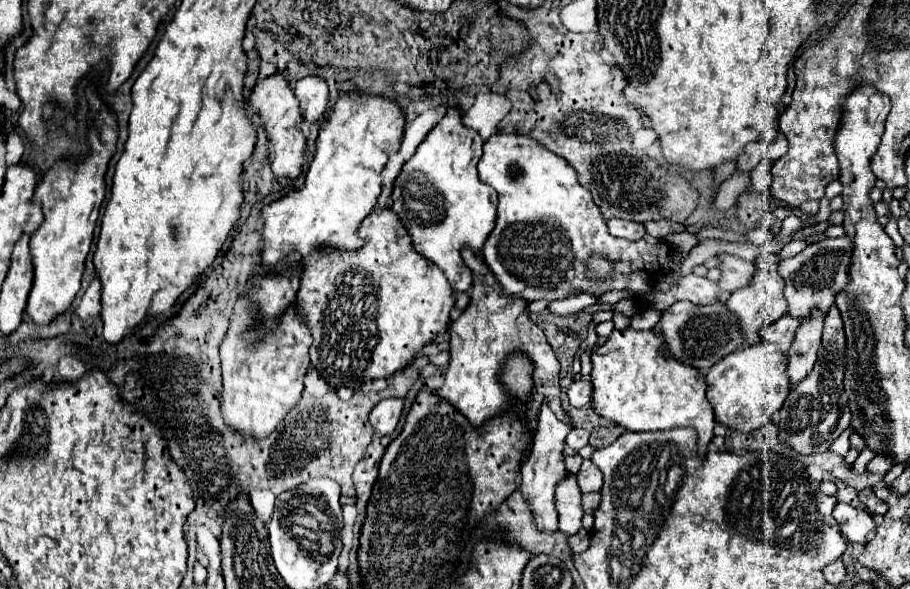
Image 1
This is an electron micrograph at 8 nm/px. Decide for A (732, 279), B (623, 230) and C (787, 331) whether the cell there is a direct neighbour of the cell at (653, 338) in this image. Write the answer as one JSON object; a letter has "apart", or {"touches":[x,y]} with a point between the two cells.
{"A":"apart","B":"apart","C":"apart"}

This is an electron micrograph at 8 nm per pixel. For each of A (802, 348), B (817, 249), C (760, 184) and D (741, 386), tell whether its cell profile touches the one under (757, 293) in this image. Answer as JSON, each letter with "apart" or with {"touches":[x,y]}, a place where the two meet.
{"A":"apart","B":{"touches":[784,286]},"C":"apart","D":{"touches":[751,344]}}

